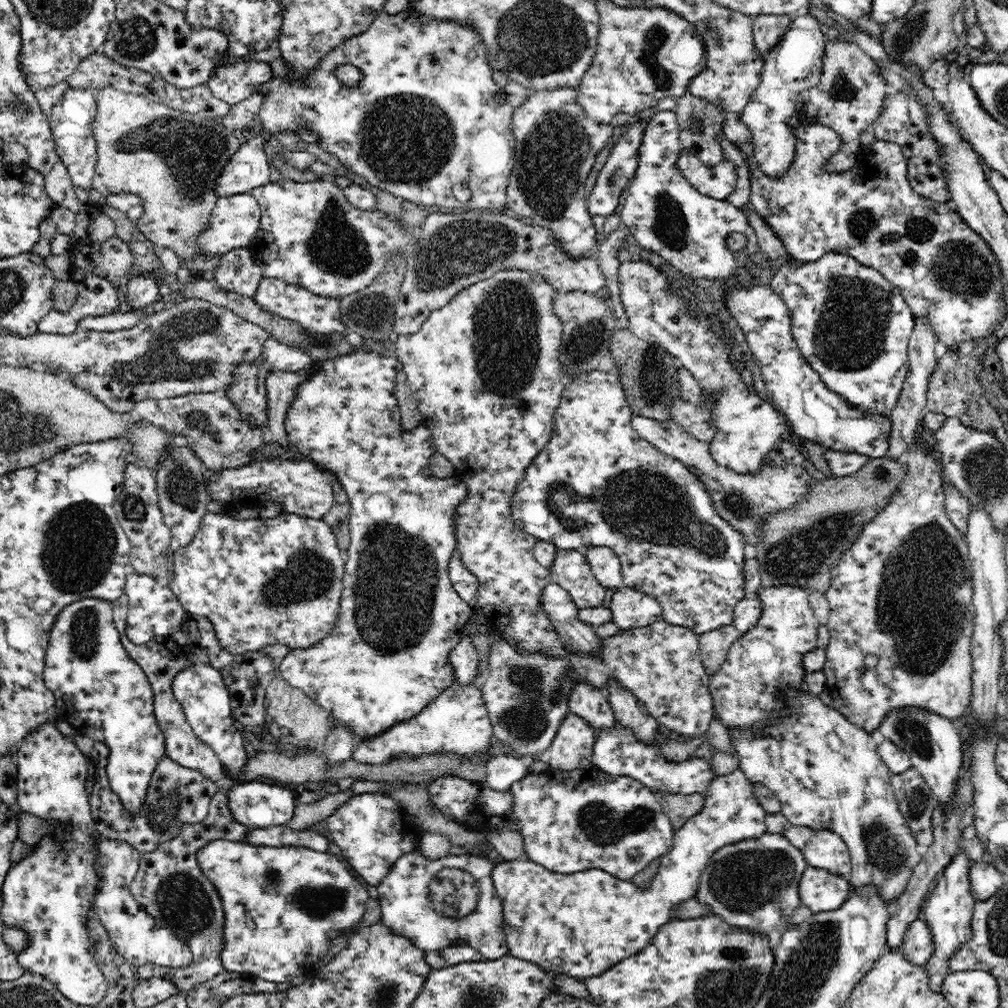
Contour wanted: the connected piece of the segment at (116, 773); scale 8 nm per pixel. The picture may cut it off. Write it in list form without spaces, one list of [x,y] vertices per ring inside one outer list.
[[[87,598],[65,606],[52,625],[45,661],[43,679],[55,695],[56,720],[67,722],[83,736],[108,747],[110,754],[105,768],[108,781],[120,798],[123,814],[134,818],[146,803],[156,765],[167,756],[167,738],[154,713],[153,690],[146,673],[121,643],[111,601]]]

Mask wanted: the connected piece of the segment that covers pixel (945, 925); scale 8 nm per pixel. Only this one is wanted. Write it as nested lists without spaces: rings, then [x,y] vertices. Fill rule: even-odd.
[[[965,852],[957,853],[948,867],[943,870],[943,876],[925,902],[924,922],[928,923],[934,946],[933,954],[926,962],[925,968],[928,971],[928,988],[938,996],[943,996],[943,980],[952,972],[948,962],[958,954],[960,946],[970,942],[972,938],[971,920],[976,899],[970,890],[969,869],[971,866],[972,862]]]

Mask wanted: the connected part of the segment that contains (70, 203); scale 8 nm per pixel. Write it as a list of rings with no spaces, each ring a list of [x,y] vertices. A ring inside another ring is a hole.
[[[58,158],[58,161],[52,166],[52,170],[44,175],[44,191],[46,195],[54,200],[58,206],[65,206],[74,214],[84,209],[78,201],[77,187],[72,182],[72,177],[65,170],[63,162]]]

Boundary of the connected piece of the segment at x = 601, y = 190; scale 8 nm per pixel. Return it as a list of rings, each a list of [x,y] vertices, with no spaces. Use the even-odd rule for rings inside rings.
[[[647,118],[646,124],[636,123],[624,130],[621,137],[611,148],[605,164],[599,171],[596,183],[591,191],[589,198],[586,199],[588,212],[592,216],[606,216],[614,214],[618,200],[622,194],[626,193],[627,186],[635,178],[635,172],[639,168],[640,152],[639,148],[643,144],[643,136],[646,132],[647,124],[650,120]]]

